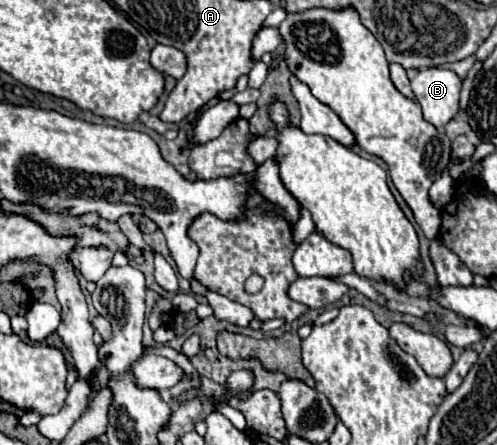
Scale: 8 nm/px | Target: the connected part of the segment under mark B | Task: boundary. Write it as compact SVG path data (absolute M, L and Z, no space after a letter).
M447 68L421 70L411 80L415 100L423 110L423 118L435 128L443 128L459 112L461 78Z

